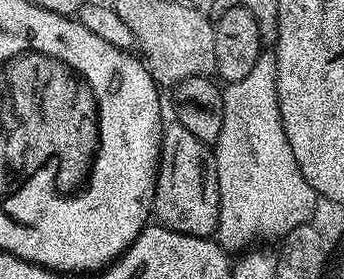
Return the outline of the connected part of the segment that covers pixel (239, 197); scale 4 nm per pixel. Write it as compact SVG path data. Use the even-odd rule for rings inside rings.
M263 51L244 79L230 81L224 86L221 98L223 121L211 149L219 183L219 219L215 240L226 251L245 251L254 244L252 241L256 237L267 237L277 230L284 235L307 221L318 196L307 179L303 179L303 171L299 171L299 163L295 163L291 143L287 143L287 135L283 131L277 94L276 52Z

